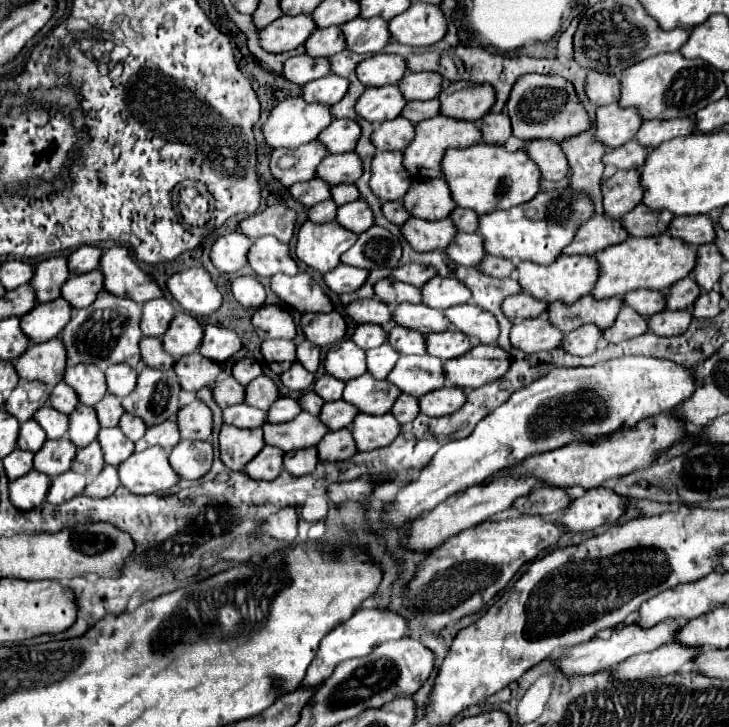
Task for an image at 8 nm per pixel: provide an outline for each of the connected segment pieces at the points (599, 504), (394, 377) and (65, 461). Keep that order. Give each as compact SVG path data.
M596 487L574 499L558 521L568 533L592 531L602 525L614 525L628 511L628 499L616 497L616 491Z
M400 361L388 375L388 381L394 383L396 387L400 387L402 393L410 393L414 397L422 397L422 395L446 385L444 375L434 375L420 367L402 367Z
M66 437L46 441L42 449L34 455L34 469L46 473L48 477L58 477L60 473L66 473L72 467L76 451L76 445L72 445L72 441L68 441Z

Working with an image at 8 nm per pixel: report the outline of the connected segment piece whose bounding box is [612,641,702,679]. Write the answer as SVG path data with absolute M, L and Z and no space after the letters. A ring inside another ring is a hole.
M676 641L660 645L650 653L640 653L612 667L616 679L648 679L662 677L692 665L692 657L702 649L688 649L688 645L676 645Z

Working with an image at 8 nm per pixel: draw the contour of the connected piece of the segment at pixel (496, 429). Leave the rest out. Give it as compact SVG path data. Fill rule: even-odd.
M618 357L606 363L598 363L592 367L554 367L546 375L538 377L524 389L512 393L512 397L494 409L488 417L484 417L470 437L450 441L432 457L432 461L420 471L420 477L410 485L402 487L396 495L394 505L388 505L384 511L384 521L392 525L402 525L408 519L416 519L424 511L434 509L450 495L460 493L484 479L498 475L502 469L510 469L522 463L526 457L548 453L552 449L560 449L560 445L568 445L572 441L594 441L596 437L606 437L608 433L616 433L620 427L636 425L644 417L652 417L658 413L666 413L672 405L680 405L692 397L692 389L696 389L696 381L692 381L692 369L678 365L670 359L654 359L654 357Z

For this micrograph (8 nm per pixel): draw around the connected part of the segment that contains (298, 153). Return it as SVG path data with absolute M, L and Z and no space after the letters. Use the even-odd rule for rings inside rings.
M310 141L300 149L274 149L270 159L272 175L286 187L316 177L320 161L328 155L322 141Z

